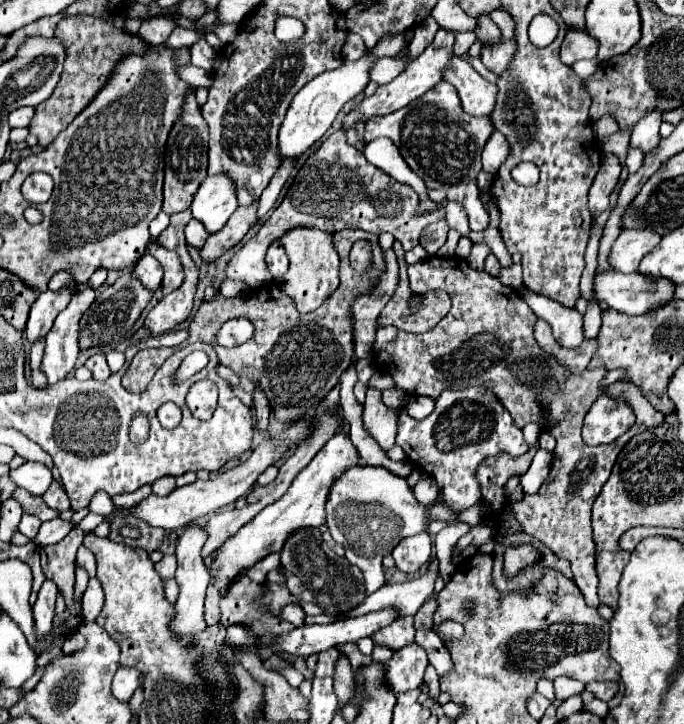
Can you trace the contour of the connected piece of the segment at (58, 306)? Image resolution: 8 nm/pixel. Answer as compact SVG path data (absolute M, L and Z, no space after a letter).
M70 274L70 278L72 278L72 288L62 288L58 292L46 290L32 304L30 318L26 324L26 340L30 342L30 346L34 346L36 340L40 340L40 338L44 338L44 334L48 334L58 312L62 312L68 306L70 298L74 294L74 286L76 286L76 280L72 274Z

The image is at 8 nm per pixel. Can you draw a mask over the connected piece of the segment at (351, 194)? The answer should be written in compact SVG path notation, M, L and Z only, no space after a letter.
M330 136L326 138L320 148L308 156L304 166L298 170L292 186L286 192L282 204L270 214L270 218L260 224L258 232L236 250L232 260L226 264L226 278L244 282L250 288L258 288L272 280L264 256L270 242L278 240L280 234L288 232L296 226L316 226L328 232L336 232L342 228L360 228L374 234L390 232L396 240L402 242L404 248L414 248L420 240L420 232L444 218L444 206L432 210L428 214L416 214L420 200L412 186L400 184L390 178L386 172L376 168L366 160L366 156L350 146L344 136Z

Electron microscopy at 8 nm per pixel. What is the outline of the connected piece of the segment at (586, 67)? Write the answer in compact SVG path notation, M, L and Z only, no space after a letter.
M592 58L592 60L578 60L576 64L572 64L572 70L574 70L582 80L586 80L586 78L590 78L590 76L594 74L596 66L598 66L598 60L596 60L596 58Z

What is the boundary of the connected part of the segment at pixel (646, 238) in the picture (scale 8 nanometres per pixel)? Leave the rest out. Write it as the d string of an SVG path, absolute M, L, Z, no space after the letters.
M650 228L622 230L622 234L618 236L618 240L614 242L612 252L610 252L612 270L620 270L624 274L636 272L640 260L648 252L652 252L660 244L660 240L662 240L662 236Z

